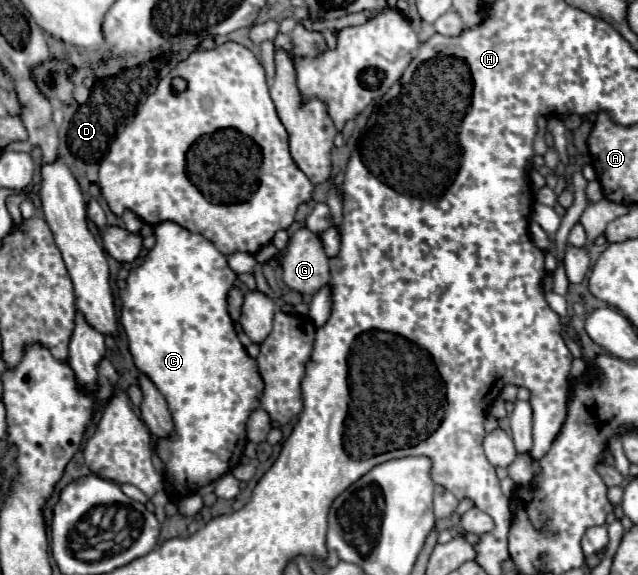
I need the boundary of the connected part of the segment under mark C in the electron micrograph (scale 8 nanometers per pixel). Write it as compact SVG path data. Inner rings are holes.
M164 221L164 223L156 225L154 233L156 233L156 245L146 253L142 265L130 271L130 275L126 279L126 289L120 291L120 301L122 301L120 323L122 323L124 331L126 331L128 347L130 347L130 353L132 353L132 359L134 359L136 367L142 373L146 373L152 379L152 383L158 387L158 391L166 397L166 403L168 403L168 409L170 409L170 415L172 415L174 431L168 437L158 439L156 453L158 453L158 457L166 465L166 471L164 471L166 493L168 493L168 497L172 501L176 501L176 499L186 497L192 491L196 491L196 489L212 483L212 481L216 481L218 477L222 477L224 473L230 473L236 467L236 463L240 461L240 457L244 453L244 447L246 447L246 421L248 421L250 413L260 407L258 405L258 393L262 393L262 377L258 377L258 363L256 363L256 359L250 357L248 351L246 351L246 347L238 341L236 331L234 331L234 323L232 323L232 319L228 315L226 297L228 297L228 291L232 289L232 285L236 281L236 273L228 267L226 257L206 237L202 237L198 233L190 233L188 229L182 229L180 225L176 225L172 221Z

